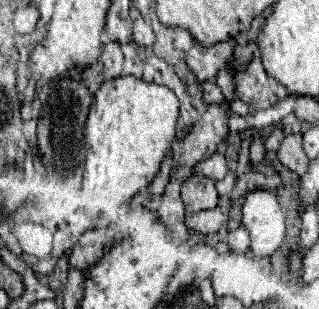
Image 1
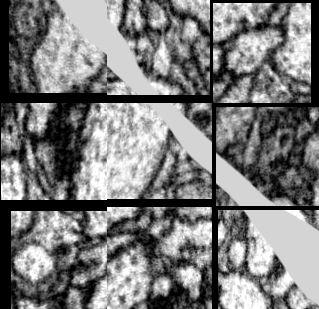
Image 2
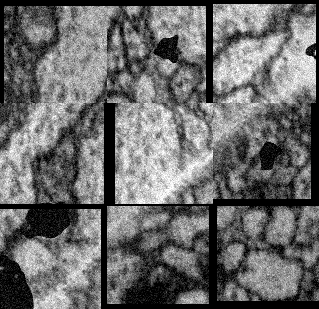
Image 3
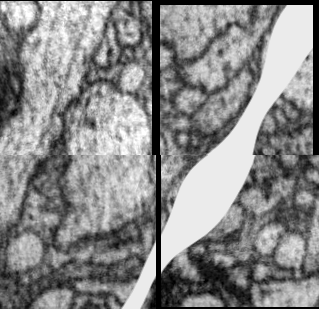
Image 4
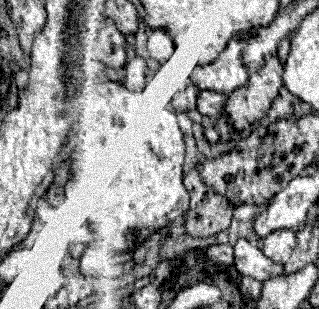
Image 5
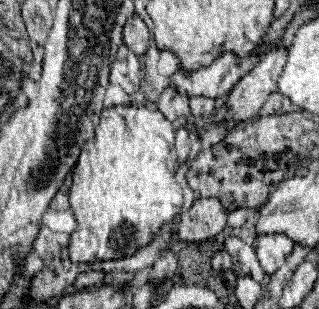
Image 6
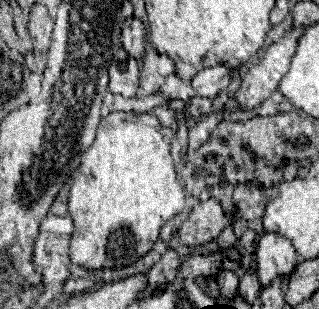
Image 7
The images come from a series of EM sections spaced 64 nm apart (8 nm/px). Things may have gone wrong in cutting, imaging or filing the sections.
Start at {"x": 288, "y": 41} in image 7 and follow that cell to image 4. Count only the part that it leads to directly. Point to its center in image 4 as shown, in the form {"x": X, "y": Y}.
{"x": 224, "y": 106}

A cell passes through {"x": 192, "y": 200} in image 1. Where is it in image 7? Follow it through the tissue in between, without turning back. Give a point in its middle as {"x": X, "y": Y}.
{"x": 206, "y": 223}

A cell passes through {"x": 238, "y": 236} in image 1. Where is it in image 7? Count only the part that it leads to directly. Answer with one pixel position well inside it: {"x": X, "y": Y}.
{"x": 303, "y": 214}

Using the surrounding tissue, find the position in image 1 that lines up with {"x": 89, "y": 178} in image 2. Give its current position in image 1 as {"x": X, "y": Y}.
{"x": 96, "y": 171}

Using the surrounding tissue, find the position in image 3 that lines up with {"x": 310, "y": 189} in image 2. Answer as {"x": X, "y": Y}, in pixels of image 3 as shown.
{"x": 293, "y": 183}

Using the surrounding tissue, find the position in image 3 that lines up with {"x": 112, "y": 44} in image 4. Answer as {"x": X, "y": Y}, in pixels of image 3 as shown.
{"x": 119, "y": 58}

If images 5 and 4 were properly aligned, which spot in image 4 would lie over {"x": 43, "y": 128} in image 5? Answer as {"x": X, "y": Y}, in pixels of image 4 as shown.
{"x": 39, "y": 126}

